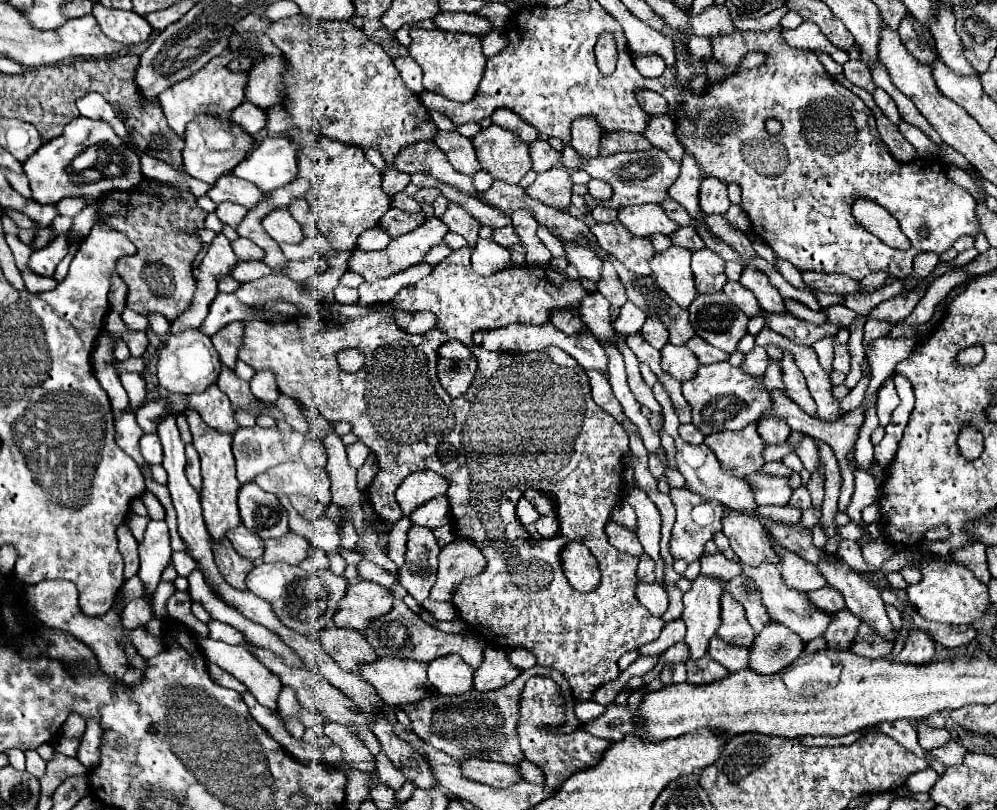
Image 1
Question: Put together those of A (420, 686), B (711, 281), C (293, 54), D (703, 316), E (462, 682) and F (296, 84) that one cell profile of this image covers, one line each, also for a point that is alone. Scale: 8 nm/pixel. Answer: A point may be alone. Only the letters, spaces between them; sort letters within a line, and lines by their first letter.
A
B
C F
D
E

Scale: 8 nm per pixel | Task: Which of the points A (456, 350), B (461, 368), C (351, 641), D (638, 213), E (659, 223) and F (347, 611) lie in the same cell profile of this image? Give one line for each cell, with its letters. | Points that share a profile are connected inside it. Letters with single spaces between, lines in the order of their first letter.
A
B
C
D E
F

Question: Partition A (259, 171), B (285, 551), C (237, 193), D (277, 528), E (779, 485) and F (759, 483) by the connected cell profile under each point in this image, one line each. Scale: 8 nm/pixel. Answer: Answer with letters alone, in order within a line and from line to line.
A
B
C
D
E F

